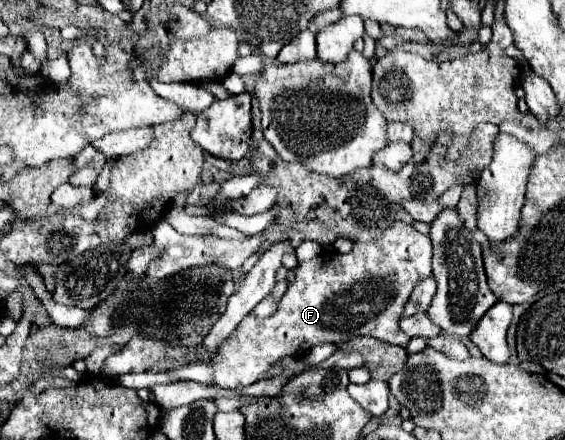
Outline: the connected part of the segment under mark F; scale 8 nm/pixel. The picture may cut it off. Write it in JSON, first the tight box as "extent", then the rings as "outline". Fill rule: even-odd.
{"extent":[149,221,431,389],"outline":[[[395,221],[391,227],[385,229],[383,237],[355,243],[353,251],[347,255],[337,253],[337,251],[325,251],[311,261],[299,263],[295,269],[295,281],[285,291],[277,313],[265,319],[259,319],[253,313],[243,317],[237,329],[217,347],[217,351],[203,349],[201,353],[197,353],[197,349],[191,349],[181,359],[161,357],[149,365],[149,371],[159,373],[159,371],[185,367],[191,363],[211,363],[213,367],[211,385],[221,387],[221,389],[243,389],[261,379],[271,379],[273,365],[281,361],[283,357],[305,357],[311,347],[317,347],[323,343],[347,343],[353,337],[375,337],[389,345],[407,347],[409,337],[399,329],[403,307],[409,301],[409,295],[415,283],[429,277],[429,271],[431,271],[431,239],[415,231],[413,225]]]}

